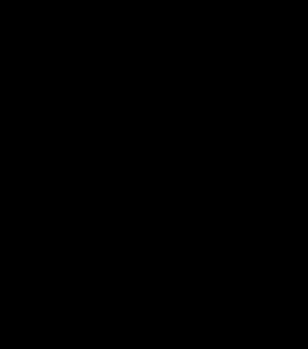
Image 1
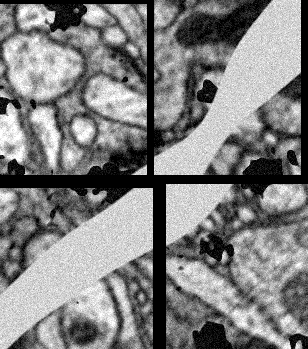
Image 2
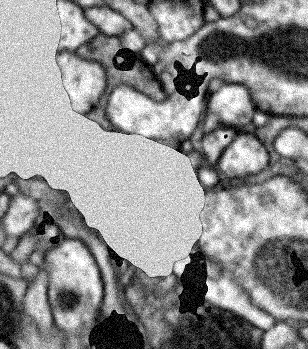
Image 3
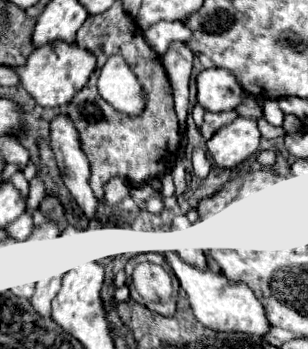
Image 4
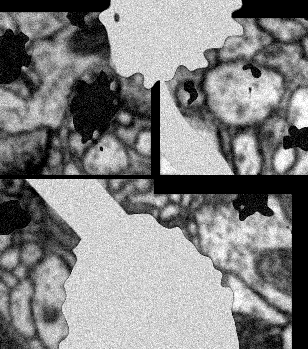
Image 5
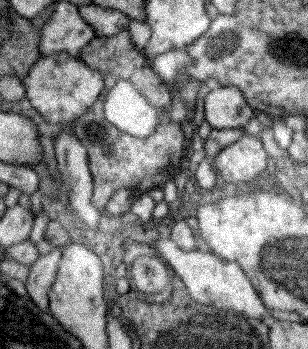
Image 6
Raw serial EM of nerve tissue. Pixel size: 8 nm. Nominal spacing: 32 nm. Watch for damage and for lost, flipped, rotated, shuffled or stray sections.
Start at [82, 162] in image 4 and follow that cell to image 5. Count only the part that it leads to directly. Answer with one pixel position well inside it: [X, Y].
[248, 166]

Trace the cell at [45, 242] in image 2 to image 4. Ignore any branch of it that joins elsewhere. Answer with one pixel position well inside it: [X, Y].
[75, 303]

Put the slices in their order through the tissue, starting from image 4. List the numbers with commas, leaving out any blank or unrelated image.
4, 6, 5, 3, 2

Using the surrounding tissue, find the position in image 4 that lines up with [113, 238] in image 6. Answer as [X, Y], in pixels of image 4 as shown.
[108, 222]

